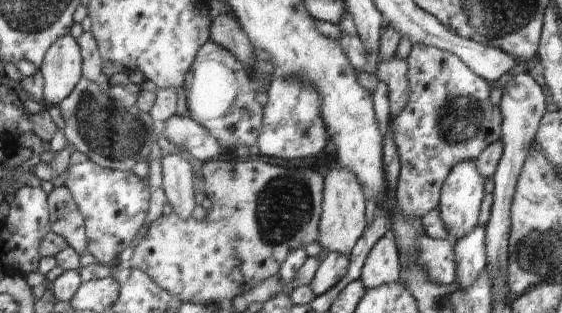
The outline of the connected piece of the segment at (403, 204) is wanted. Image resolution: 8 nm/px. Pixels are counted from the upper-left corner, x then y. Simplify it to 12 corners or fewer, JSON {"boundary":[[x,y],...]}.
{"boundary":[[414,43],[389,121],[398,213],[438,207],[452,167],[501,137],[489,82]]}

